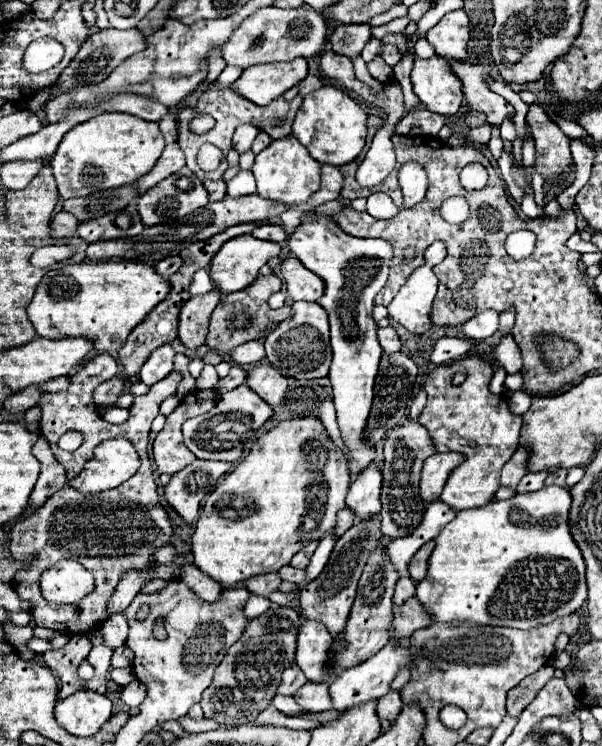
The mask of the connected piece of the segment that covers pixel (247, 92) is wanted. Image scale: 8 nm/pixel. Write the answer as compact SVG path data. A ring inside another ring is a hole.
M296 58L292 62L258 64L246 68L242 76L232 84L232 90L256 106L266 106L286 90L306 78L306 60Z

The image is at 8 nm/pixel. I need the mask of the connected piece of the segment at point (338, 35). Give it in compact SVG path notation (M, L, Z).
M340 24L338 28L334 28L328 40L336 54L354 58L362 52L364 44L370 40L370 26L368 24Z

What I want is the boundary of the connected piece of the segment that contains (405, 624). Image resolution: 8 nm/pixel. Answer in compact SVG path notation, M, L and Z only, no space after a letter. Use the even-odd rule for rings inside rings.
M416 596L408 598L400 610L394 614L394 622L392 622L392 636L394 638L402 638L402 640L408 640L410 634L418 628L426 628L430 626L434 620L432 616L428 616L426 608L418 602ZM430 618L430 622L428 622Z

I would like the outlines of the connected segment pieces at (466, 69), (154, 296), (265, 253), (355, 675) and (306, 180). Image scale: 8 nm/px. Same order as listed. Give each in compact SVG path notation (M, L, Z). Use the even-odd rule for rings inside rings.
M450 60L450 66L464 84L464 96L468 100L468 108L484 112L488 116L488 124L492 126L500 126L504 118L514 118L516 110L512 108L512 104L486 88L486 76L490 76L488 64Z
M82 262L82 264L68 264L58 270L50 270L42 284L38 286L30 306L28 306L28 318L34 324L34 330L42 338L76 338L82 336L86 340L92 340L94 348L98 352L110 352L116 354L116 350L122 348L128 334L138 326L150 310L166 298L168 294L168 282L154 272L152 266L140 264L140 262Z
M244 234L244 236L236 236L228 242L222 244L222 248L214 254L212 262L210 262L210 278L212 282L216 284L218 292L220 294L230 294L230 292L236 292L236 290L242 290L246 286L250 286L254 282L254 278L258 276L258 270L272 258L272 256L278 256L280 254L280 246L274 244L274 242L264 242L264 240L258 240L250 234Z
M388 644L386 648L382 648L378 654L374 654L372 658L364 660L362 664L356 664L354 668L348 668L346 672L342 672L332 684L330 684L330 698L332 698L332 706L338 712L344 712L352 706L358 704L366 704L370 700L376 700L380 696L384 696L390 690L390 682L394 680L396 672L400 668L410 668L412 666L412 656L410 650L406 646L392 646Z
M294 136L274 140L268 148L264 148L256 156L252 172L256 176L258 194L262 198L284 202L286 206L306 202L320 188L320 164L306 152L306 148Z

